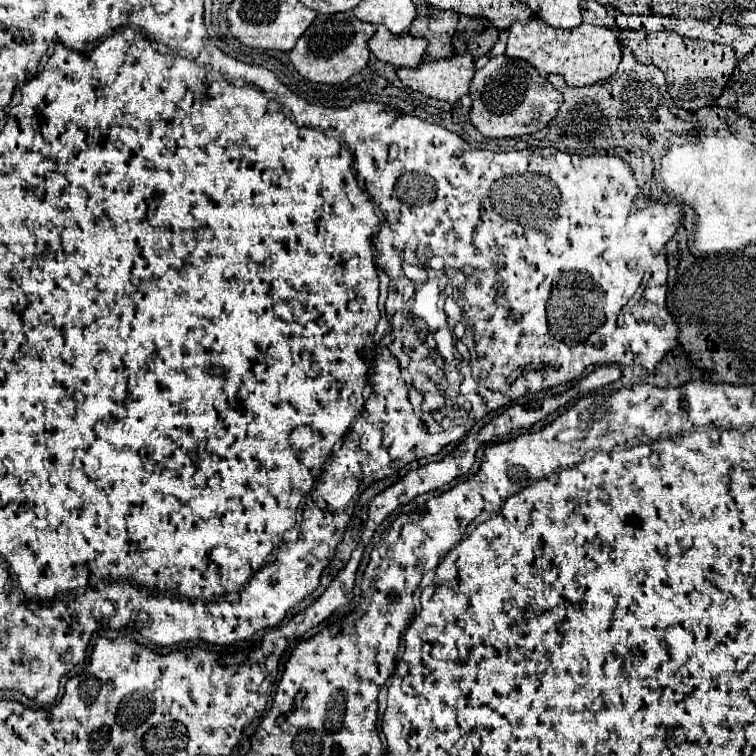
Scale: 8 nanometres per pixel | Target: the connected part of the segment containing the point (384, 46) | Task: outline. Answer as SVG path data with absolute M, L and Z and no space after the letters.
M377 27L375 35L369 39L369 51L383 63L395 67L417 67L425 53L425 39L413 37L409 33L393 35L385 27Z

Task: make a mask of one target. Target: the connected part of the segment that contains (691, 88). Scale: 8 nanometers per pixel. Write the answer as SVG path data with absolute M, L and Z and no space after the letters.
M619 29L619 35L621 35L621 39L629 41L627 47L631 49L633 57L639 63L643 63L643 65L653 63L657 69L663 69L663 75L667 81L667 91L669 91L671 99L675 101L675 105L679 105L681 109L687 109L687 111L697 111L701 107L713 105L737 65L735 51L729 45L689 39L689 37L681 37L677 33L669 33L669 31L643 33L643 31Z

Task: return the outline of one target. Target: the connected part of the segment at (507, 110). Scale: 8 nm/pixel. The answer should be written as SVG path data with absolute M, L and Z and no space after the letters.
M507 55L491 57L483 69L475 71L469 97L473 101L471 123L483 137L491 139L537 133L547 127L561 105L561 93L545 77L533 71L529 63L509 59Z

